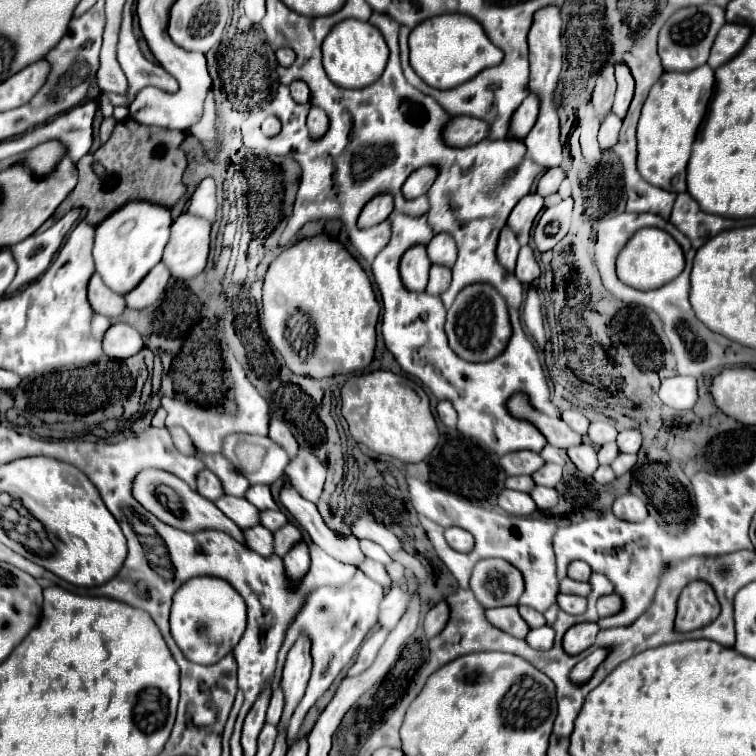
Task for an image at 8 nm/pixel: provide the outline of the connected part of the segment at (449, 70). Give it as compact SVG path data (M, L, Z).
M444 13L420 23L410 33L410 65L428 85L436 89L454 89L476 77L482 69L498 65L502 51L488 39L482 25L460 13Z

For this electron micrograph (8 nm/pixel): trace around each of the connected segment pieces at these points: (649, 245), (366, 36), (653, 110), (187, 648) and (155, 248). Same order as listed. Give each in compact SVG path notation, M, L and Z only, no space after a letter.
M644 227L638 229L628 243L622 247L616 259L616 275L624 285L630 285L634 289L656 289L664 283L672 281L680 271L684 269L684 255L680 245L668 235L666 231L660 231L656 227Z
M346 19L326 35L322 43L322 55L324 55L324 69L332 83L344 87L344 89L362 89L368 87L372 81L378 81L386 61L388 61L388 47L378 27L374 27L368 21L358 19Z
M708 65L688 73L678 71L662 73L662 77L652 85L642 107L636 139L638 139L638 171L654 187L672 193L686 191L686 163L690 159L696 131L706 115L712 89L714 71Z
M194 577L186 581L174 595L170 613L170 631L192 663L214 665L226 657L240 641L246 629L246 603L224 579L218 577Z
M142 199L128 201L126 205L110 213L102 223L98 223L94 229L92 255L96 273L102 277L102 281L120 295L132 291L140 283L140 279L162 259L162 251L168 243L170 223L172 217L168 207Z

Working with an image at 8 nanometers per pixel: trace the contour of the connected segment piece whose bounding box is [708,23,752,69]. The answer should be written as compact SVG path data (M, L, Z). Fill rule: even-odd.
M726 23L720 29L720 35L716 37L716 43L714 43L712 51L710 51L708 65L712 69L718 69L720 65L724 65L728 59L732 59L734 55L740 53L740 49L744 47L744 43L748 41L750 35L752 35L752 29L748 25Z

